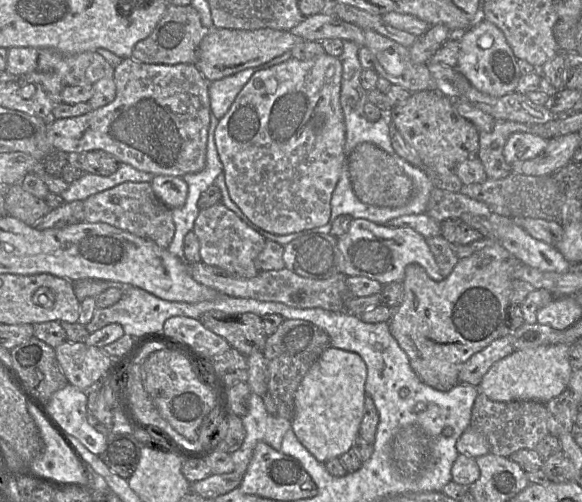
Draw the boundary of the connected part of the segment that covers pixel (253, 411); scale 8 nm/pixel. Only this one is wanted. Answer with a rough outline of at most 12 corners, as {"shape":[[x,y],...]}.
{"shape":[[251,393],[242,417],[246,431],[231,453],[234,471],[245,474],[256,444],[281,451],[291,421],[270,415]]}

